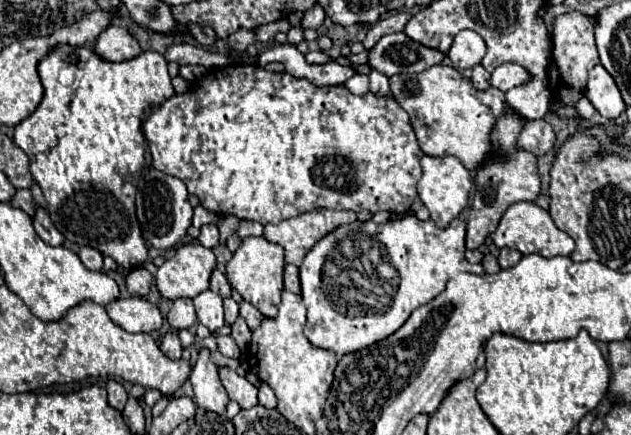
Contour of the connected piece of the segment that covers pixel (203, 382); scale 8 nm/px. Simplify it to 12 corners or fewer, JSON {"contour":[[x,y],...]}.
{"contour":[[203,349],[189,377],[195,403],[223,415],[229,395]]}

